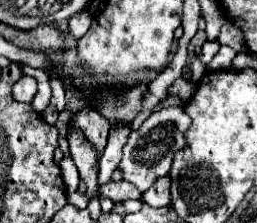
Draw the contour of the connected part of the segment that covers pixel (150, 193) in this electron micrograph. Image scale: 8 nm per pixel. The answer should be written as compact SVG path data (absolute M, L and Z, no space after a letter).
M164 175L158 179L152 189L142 193L142 201L150 207L166 207L170 203L170 177Z

